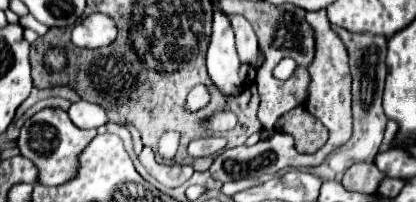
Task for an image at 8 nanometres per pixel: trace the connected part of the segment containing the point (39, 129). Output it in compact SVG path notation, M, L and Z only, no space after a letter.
M46 108L26 120L22 126L20 138L18 138L18 148L20 154L38 166L38 182L42 186L62 186L64 182L70 182L78 174L78 156L82 154L84 146L92 142L96 136L96 130L82 130L72 124L68 114L64 110L54 110Z

